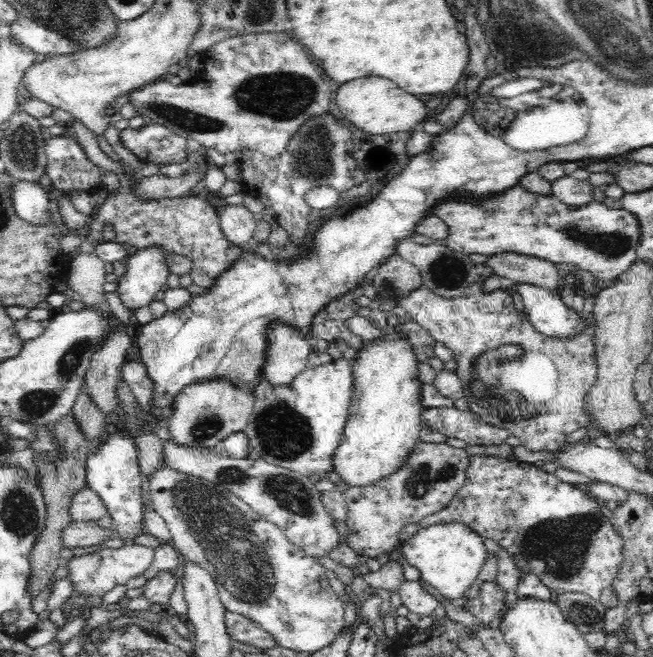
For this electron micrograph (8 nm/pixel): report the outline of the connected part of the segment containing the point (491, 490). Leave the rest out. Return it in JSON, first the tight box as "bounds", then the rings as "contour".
{"bounds":[417,456,624,609],"contour":[[[471,456],[471,462],[466,472],[465,484],[456,492],[456,495],[451,500],[450,504],[448,504],[446,508],[442,508],[442,510],[422,518],[417,524],[419,528],[428,528],[434,526],[434,524],[450,524],[450,522],[464,524],[483,537],[498,542],[498,544],[512,557],[512,560],[514,560],[517,568],[520,570],[521,577],[524,574],[534,574],[538,576],[538,579],[540,579],[544,586],[552,591],[552,594],[560,596],[560,594],[580,592],[586,594],[590,599],[601,603],[607,609],[614,608],[614,606],[619,604],[618,598],[616,597],[616,591],[614,591],[614,587],[612,587],[612,582],[614,582],[614,578],[616,578],[616,574],[618,574],[619,571],[619,566],[624,560],[622,537],[614,531],[612,520],[608,518],[608,516],[602,514],[600,506],[592,496],[584,494],[578,486],[560,482],[555,474],[548,474],[548,472],[536,468],[533,464],[517,462],[514,458],[502,459],[490,456]]]}

